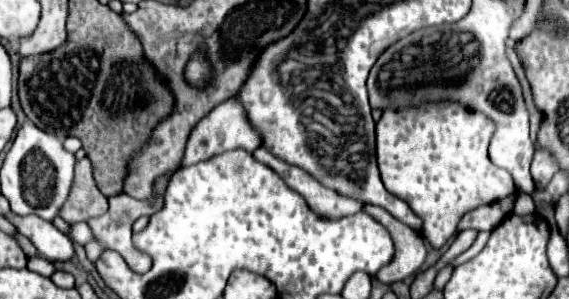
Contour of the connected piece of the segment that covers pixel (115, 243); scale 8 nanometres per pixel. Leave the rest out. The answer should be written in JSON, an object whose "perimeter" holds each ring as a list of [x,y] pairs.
{"perimeter":[[[170,171],[170,173],[164,175],[164,177],[160,177],[160,179],[154,183],[154,197],[152,197],[152,199],[138,201],[138,199],[132,199],[132,197],[128,197],[128,195],[124,195],[124,193],[118,195],[118,197],[110,197],[110,199],[108,199],[108,201],[110,201],[110,209],[108,209],[102,217],[94,217],[92,221],[88,221],[88,225],[92,227],[92,241],[88,241],[88,243],[84,245],[84,251],[86,251],[86,257],[88,257],[90,261],[96,261],[96,259],[100,257],[100,251],[106,247],[106,249],[118,251],[118,253],[124,257],[124,261],[130,265],[132,271],[136,271],[136,273],[146,273],[146,271],[150,269],[150,265],[152,265],[150,255],[138,251],[138,249],[134,247],[134,243],[132,243],[132,223],[134,223],[138,217],[142,217],[142,215],[148,215],[148,217],[150,217],[150,215],[154,215],[158,209],[162,209],[162,205],[164,205],[164,191],[166,191],[166,185],[168,185],[172,173],[174,173],[174,171]]]}

